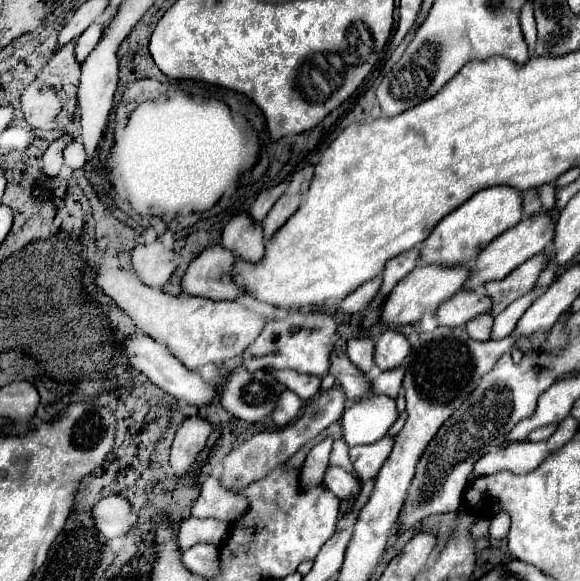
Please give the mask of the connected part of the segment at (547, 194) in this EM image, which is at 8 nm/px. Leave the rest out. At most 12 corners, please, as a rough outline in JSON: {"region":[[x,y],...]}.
{"region":[[554,185],[538,189],[544,209],[556,209]]}

